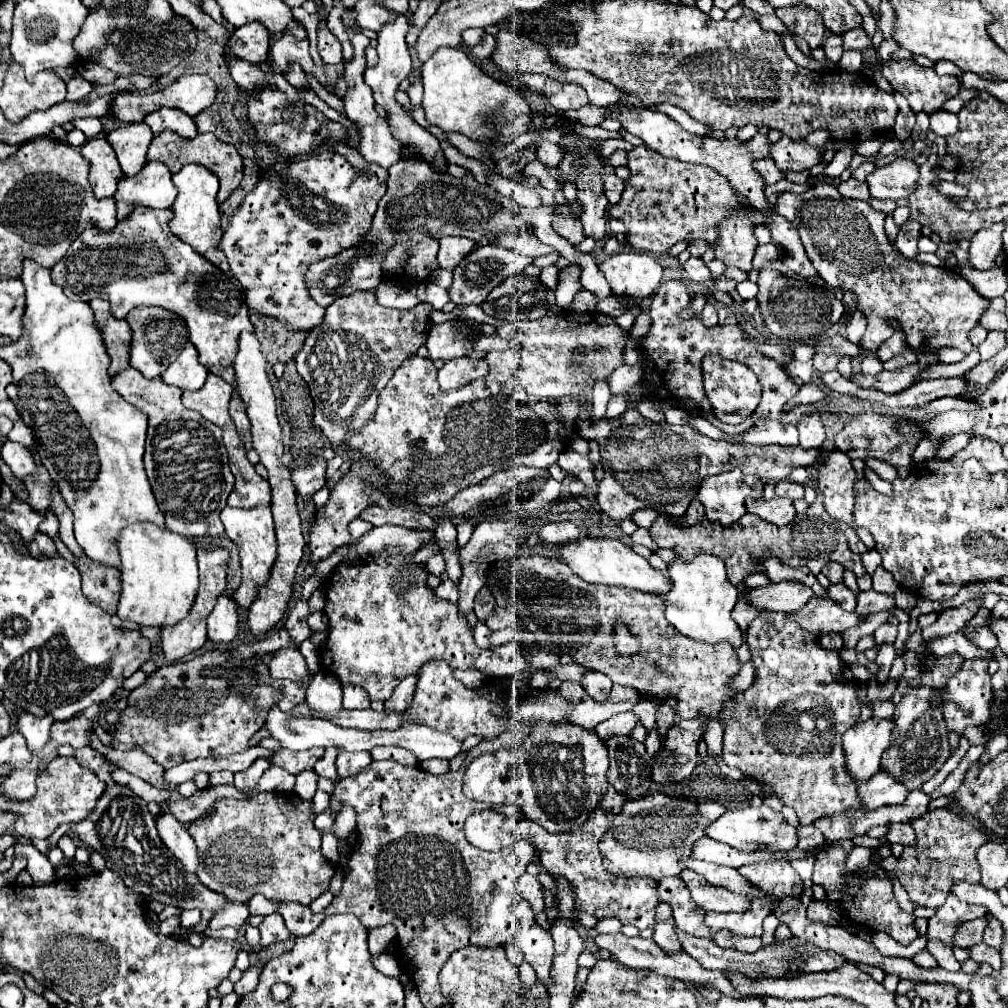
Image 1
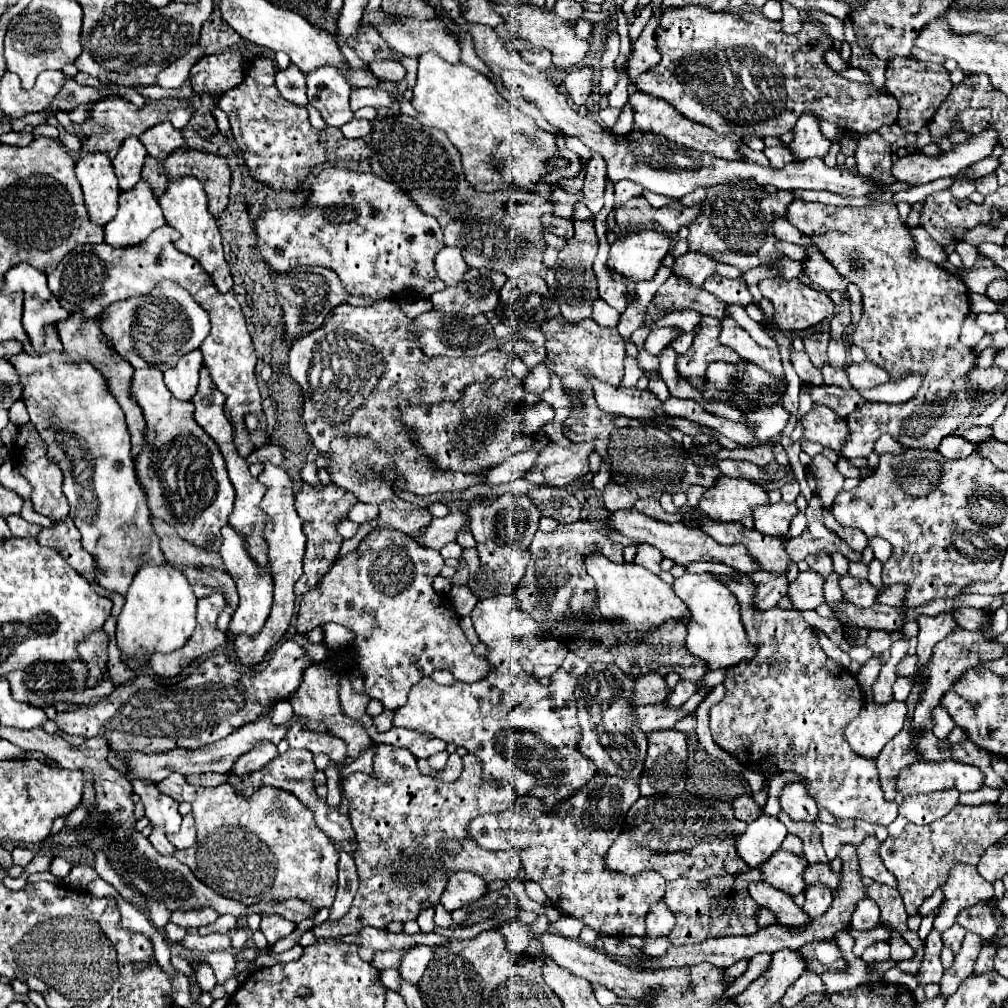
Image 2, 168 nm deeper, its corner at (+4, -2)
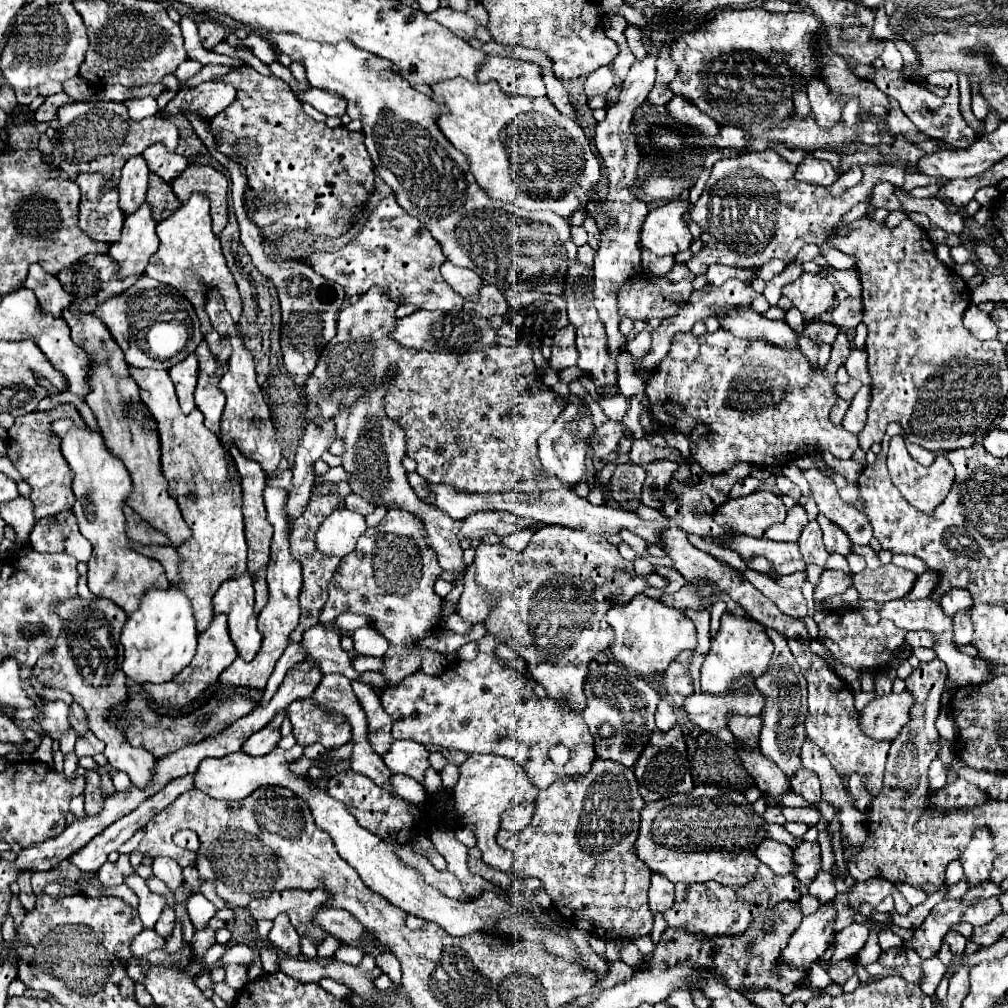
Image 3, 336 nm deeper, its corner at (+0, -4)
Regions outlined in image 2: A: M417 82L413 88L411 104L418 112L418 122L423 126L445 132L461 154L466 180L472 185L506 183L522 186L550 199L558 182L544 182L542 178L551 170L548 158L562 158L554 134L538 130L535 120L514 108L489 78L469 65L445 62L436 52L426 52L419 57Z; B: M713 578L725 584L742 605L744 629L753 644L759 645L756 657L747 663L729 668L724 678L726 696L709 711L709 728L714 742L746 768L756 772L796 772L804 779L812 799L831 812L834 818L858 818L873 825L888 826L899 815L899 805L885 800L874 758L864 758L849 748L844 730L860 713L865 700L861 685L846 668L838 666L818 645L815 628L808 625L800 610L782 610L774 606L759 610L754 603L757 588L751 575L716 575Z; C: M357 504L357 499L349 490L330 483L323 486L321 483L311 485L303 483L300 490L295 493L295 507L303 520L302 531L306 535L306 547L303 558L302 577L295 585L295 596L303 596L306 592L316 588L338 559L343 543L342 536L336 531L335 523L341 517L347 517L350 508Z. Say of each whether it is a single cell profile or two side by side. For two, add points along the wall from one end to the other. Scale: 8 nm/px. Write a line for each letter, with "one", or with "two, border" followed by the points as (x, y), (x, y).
A: one
B: one
C: one

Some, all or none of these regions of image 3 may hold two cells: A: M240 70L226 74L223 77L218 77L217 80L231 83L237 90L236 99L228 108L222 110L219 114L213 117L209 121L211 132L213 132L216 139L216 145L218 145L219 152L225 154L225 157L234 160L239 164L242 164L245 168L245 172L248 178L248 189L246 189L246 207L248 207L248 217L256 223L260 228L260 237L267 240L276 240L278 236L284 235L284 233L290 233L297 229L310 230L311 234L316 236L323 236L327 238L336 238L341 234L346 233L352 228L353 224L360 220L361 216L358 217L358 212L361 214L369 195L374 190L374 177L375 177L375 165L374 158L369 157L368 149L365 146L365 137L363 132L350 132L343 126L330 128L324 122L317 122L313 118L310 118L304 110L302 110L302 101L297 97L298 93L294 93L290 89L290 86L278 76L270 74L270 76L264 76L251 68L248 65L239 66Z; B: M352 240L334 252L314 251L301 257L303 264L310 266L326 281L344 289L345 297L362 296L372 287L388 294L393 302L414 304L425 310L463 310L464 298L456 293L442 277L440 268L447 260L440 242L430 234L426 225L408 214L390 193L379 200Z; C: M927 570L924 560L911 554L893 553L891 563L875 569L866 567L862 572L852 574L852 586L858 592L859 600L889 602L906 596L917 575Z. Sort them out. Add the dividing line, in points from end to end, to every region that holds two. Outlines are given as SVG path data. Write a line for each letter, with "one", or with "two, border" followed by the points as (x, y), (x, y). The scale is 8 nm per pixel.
A: one
B: one
C: two, border (890, 563), (910, 569), (916, 575)

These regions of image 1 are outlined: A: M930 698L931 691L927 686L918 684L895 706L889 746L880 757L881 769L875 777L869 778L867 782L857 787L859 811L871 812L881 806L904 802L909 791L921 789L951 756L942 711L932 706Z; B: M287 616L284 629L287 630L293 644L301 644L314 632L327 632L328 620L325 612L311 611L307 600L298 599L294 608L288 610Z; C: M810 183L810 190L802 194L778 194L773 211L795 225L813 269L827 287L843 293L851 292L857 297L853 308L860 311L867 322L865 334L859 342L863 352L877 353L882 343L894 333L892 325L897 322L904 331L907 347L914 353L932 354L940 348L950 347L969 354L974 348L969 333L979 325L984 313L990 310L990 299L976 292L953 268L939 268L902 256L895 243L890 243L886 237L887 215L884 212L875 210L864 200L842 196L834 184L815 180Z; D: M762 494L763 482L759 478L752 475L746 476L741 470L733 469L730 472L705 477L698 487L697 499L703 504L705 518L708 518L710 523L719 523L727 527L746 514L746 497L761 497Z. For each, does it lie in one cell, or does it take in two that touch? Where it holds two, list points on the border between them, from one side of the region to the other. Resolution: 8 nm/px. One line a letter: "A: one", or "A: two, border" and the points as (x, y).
A: two, border (880, 769), (894, 779), (908, 791)
B: two, border (311, 611), (305, 617), (304, 622), (312, 632)
C: one
D: one

